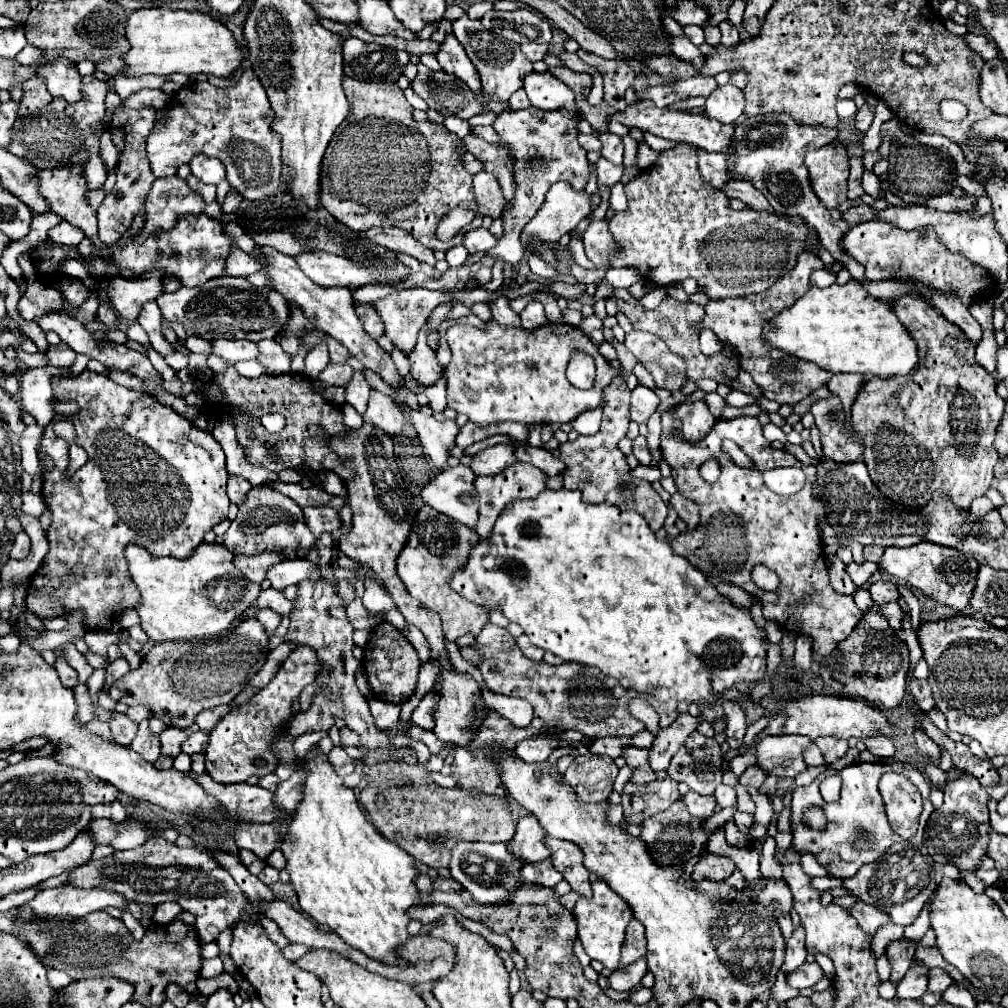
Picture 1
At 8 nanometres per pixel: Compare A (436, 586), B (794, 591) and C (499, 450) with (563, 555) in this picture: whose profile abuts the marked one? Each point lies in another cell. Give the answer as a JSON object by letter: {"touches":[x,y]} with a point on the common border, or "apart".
{"A":{"touches":[457,591]},"B":{"touches":[688,559]},"C":"apart"}

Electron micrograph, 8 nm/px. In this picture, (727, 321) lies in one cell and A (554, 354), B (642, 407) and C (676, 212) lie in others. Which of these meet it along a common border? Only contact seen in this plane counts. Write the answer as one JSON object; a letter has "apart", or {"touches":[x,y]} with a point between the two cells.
{"A":"apart","B":"apart","C":{"touches":[770,285]}}

